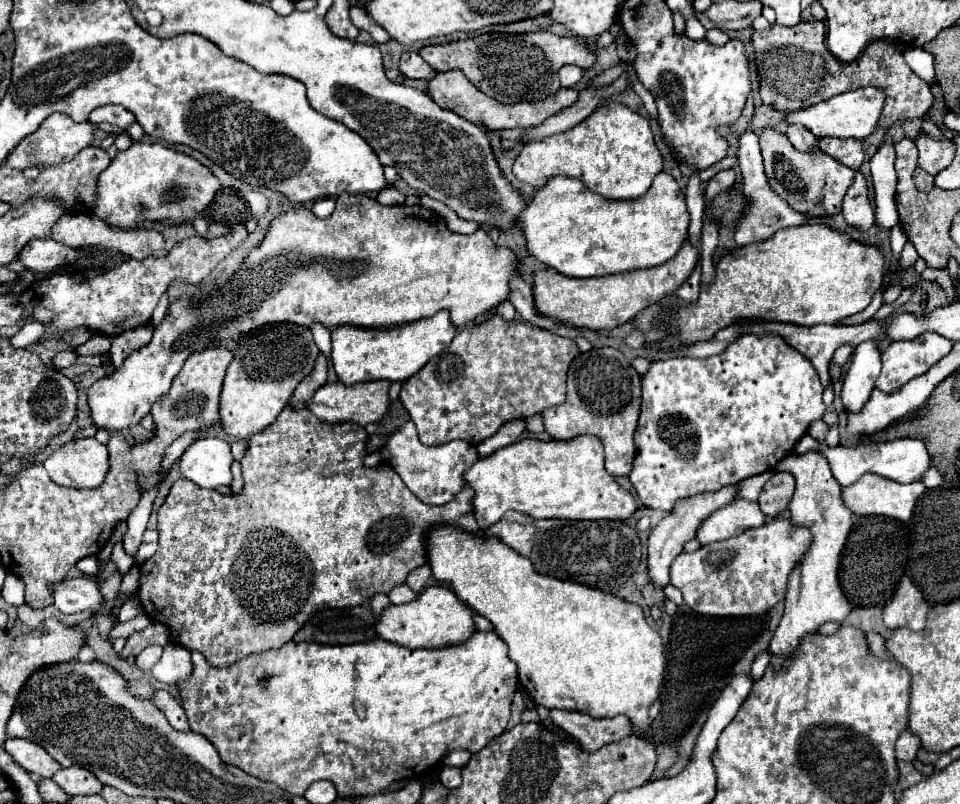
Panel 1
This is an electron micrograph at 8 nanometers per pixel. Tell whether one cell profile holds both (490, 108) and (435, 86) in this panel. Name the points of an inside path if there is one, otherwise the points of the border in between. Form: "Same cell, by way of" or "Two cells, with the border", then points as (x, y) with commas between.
Same cell, by way of (464, 92)

